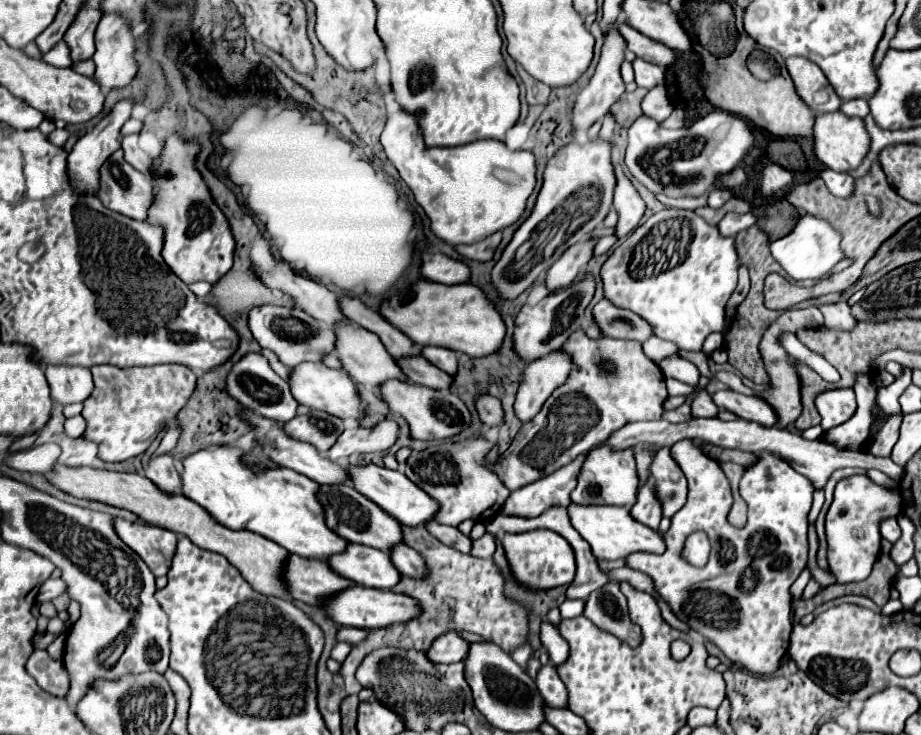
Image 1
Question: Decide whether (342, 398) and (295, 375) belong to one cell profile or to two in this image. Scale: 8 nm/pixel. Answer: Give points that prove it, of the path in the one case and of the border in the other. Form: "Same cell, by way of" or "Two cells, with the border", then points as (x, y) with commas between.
Same cell, by way of (320, 381)

